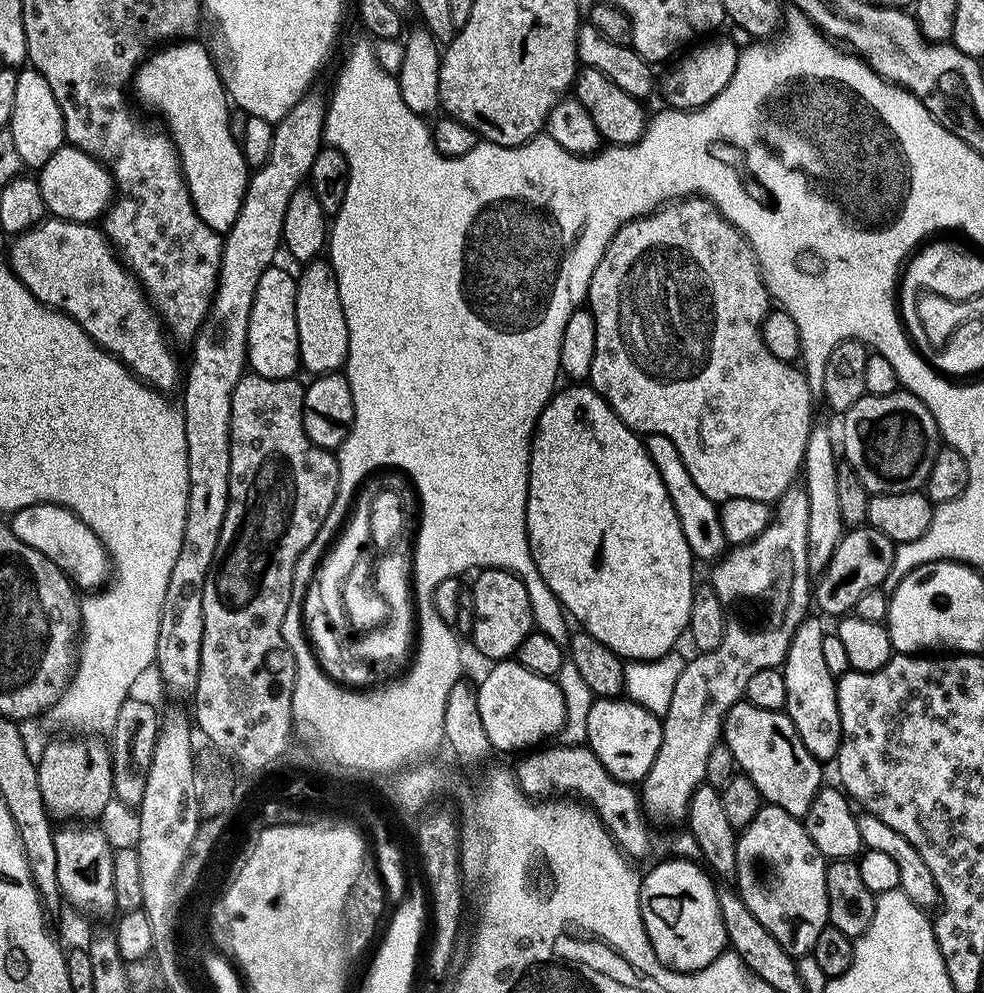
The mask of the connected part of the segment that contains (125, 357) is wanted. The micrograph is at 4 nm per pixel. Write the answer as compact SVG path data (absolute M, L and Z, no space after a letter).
M45 218L40 223L27 228L25 232L19 233L11 241L11 252L12 271L41 304L72 317L96 344L127 365L143 383L153 389L172 388L176 384L176 379L178 384L182 376L182 368L176 365L176 356L164 341L166 332L162 327L161 317L146 299L136 277L122 263L119 255L109 244L107 236L99 227L79 220Z

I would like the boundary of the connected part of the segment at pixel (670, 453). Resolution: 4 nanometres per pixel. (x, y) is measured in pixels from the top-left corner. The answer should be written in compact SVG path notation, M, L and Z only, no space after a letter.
M660 432L651 433L647 437L646 447L648 457L652 459L654 466L659 470L662 482L668 491L668 497L672 500L676 517L680 519L682 534L686 538L693 557L716 555L719 557L725 551L726 541L720 525L717 501L710 499L706 494L702 494L702 490L698 490L694 478L690 478L690 474L682 462L682 454L678 450L678 446L674 446L674 442L670 442L670 438L666 438Z

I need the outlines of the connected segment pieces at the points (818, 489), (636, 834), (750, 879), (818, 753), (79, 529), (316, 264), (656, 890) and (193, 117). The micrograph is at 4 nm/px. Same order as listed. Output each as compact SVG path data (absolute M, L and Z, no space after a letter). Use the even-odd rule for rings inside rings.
M819 426L813 427L808 434L807 446L804 448L802 465L806 482L804 488L808 493L809 520L807 532L807 564L811 575L820 575L829 564L839 541L844 534L844 523L840 510L840 485L836 472L834 450L829 432Z
M557 742L553 748L543 748L524 754L529 756L522 757L520 765L514 768L516 782L525 796L537 798L536 796L544 796L547 792L564 792L567 788L573 788L582 796L580 798L583 801L591 805L596 815L603 820L604 827L612 833L613 840L629 857L646 855L652 840L648 837L649 821L642 815L642 800L637 789L611 776L606 766L598 762L592 749L584 744ZM540 750L541 752L536 752Z
M761 807L759 814L737 835L734 883L750 914L797 958L809 955L814 942L818 942L818 934L829 927L826 857L814 846L803 823L786 810Z
M804 620L796 628L796 633L791 633L788 642L788 655L785 656L782 671L786 678L786 711L806 750L814 754L816 759L821 762L835 761L836 752L840 748L840 711L836 701L836 681L830 670L826 670L826 661L822 659L822 642L826 635L826 629L816 620Z
M31 504L29 508L19 509L13 516L16 517L10 520L12 533L26 546L46 554L46 558L54 561L81 589L99 589L107 576L109 579L110 557L107 548L95 530L69 508L62 504Z
M317 258L303 265L304 273L299 273L296 282L296 325L298 326L298 342L300 343L300 363L312 374L332 374L336 368L348 358L348 327L342 310L342 302L338 294L336 272L327 259Z
M671 859L643 873L638 910L642 914L650 946L658 959L671 971L681 974L697 972L710 966L710 962L718 959L729 947L720 913L718 888L712 885L713 877L695 859Z
M172 42L153 51L136 69L134 89L137 98L146 107L160 112L168 123L166 132L180 156L180 167L188 181L196 213L214 231L224 234L238 218L250 169L244 161L237 133L236 136L232 133L228 121L230 97L221 73L212 65L207 50L192 43L196 42Z

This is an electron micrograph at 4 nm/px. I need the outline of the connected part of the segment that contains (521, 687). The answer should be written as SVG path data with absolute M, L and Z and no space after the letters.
M505 658L499 662L493 663L491 665L492 669L488 672L488 706L486 702L486 710L481 711L481 720L482 720L482 726L485 728L485 734L487 734L489 738L489 742L491 744L491 747L493 749L498 750L498 748L501 748L504 752L512 752L515 750L515 748L524 748L527 749L529 746L536 746L539 745L541 742L539 740L544 740L547 738L547 736L552 736L561 731L564 726L564 696L560 692L560 685L557 683L555 679L546 677L546 676L539 676L538 674L534 674L530 670L526 670L526 666L522 666L520 663L518 663L515 659L512 658Z

